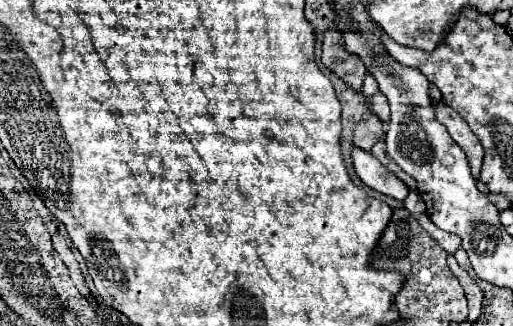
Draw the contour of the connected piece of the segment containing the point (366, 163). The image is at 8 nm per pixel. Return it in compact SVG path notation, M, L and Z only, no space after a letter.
M360 148L352 150L352 160L358 178L370 186L376 192L382 192L386 196L392 196L396 200L404 200L408 196L408 188L402 180L398 180L380 160L376 160L370 152L364 152Z

